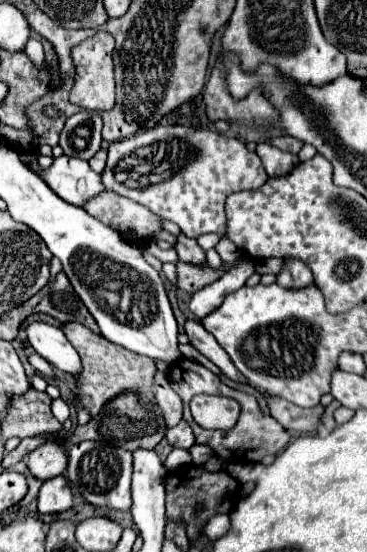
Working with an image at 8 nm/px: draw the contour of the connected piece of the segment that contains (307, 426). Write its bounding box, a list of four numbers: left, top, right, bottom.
[266,399,324,433]

